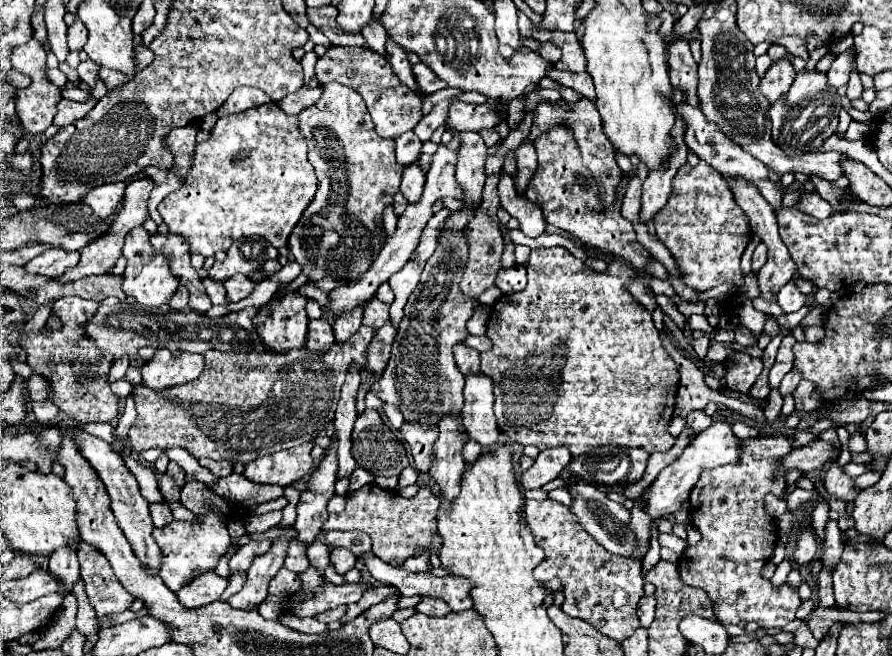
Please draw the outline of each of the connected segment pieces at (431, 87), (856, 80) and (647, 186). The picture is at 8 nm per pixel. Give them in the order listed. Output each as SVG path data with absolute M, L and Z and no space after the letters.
M424 63L412 65L412 73L414 73L414 77L416 77L418 89L420 89L424 95L426 95L426 93L434 93L434 91L446 87L446 83L440 81L440 79L432 73L432 69L430 69L428 65L424 65Z
M854 61L854 69L852 69L852 75L850 75L850 81L848 81L848 97L850 99L858 99L860 93L862 93L862 81L860 81L860 73L856 69L856 61Z
M680 117L676 119L672 127L672 137L676 137L676 143L678 143L676 153L664 167L648 173L646 181L642 183L642 199L640 199L642 209L640 209L640 221L638 221L642 225L648 225L654 219L654 215L666 205L670 195L670 181L676 175L676 171L686 163L688 147L684 143L684 121Z

